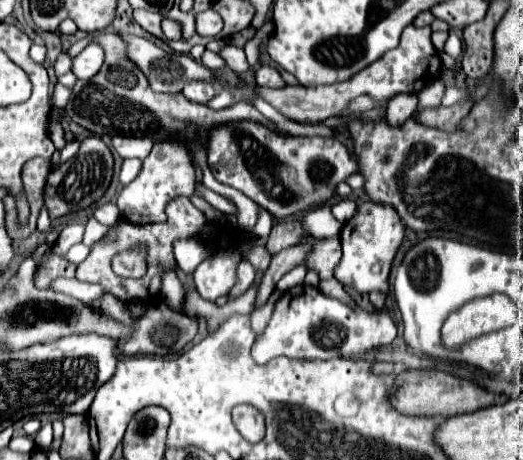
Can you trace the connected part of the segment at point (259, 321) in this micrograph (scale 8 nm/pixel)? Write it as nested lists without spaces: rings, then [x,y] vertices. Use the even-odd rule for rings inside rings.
[[[273,291],[273,295],[269,297],[269,301],[267,301],[265,305],[257,307],[257,309],[251,313],[251,327],[255,329],[255,333],[257,333],[257,335],[261,335],[261,333],[263,333],[263,329],[267,327],[267,321],[271,319],[271,313],[273,313],[273,307],[275,307],[275,303],[277,303],[279,295],[281,295],[279,291]]]

